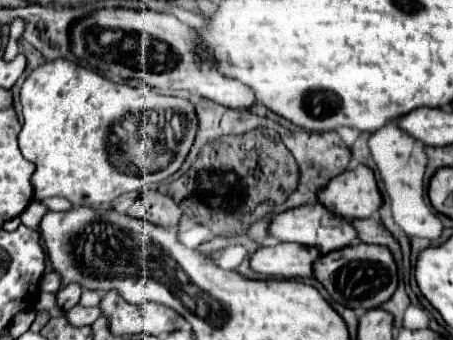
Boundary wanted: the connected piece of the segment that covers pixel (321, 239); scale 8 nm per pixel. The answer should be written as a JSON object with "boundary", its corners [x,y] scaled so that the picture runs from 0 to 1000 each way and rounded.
{"boundary":[[[700,597],[700,603],[651,609],[651,615],[638,615],[629,626],[607,632],[607,644],[598,656],[598,691],[611,697],[616,709],[651,709],[664,721],[700,726],[700,732],[709,732],[713,750],[722,750],[731,738],[744,738],[753,726],[770,726],[775,715],[784,715],[788,674],[779,668],[775,650],[726,626],[709,597]]]}

